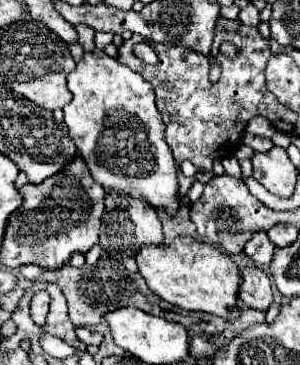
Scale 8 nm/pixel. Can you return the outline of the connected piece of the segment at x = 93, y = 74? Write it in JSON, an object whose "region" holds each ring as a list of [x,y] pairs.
{"region":[[[92,50],[84,52],[82,60],[76,64],[76,70],[68,76],[68,90],[74,98],[64,108],[64,122],[72,142],[78,148],[78,154],[84,158],[88,170],[92,172],[92,178],[102,184],[108,194],[116,192],[122,198],[144,200],[158,214],[176,216],[180,210],[176,164],[172,150],[164,140],[164,122],[154,104],[154,90],[148,80],[120,64],[116,58],[110,58],[104,50]]]}

